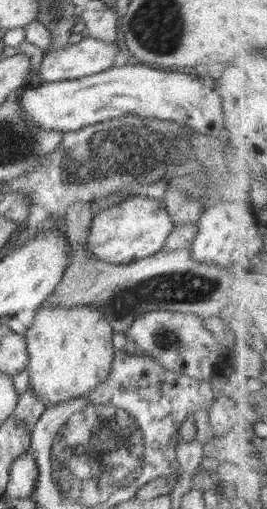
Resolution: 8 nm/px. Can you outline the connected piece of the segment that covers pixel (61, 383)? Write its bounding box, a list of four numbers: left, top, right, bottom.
[23,305,116,406]

